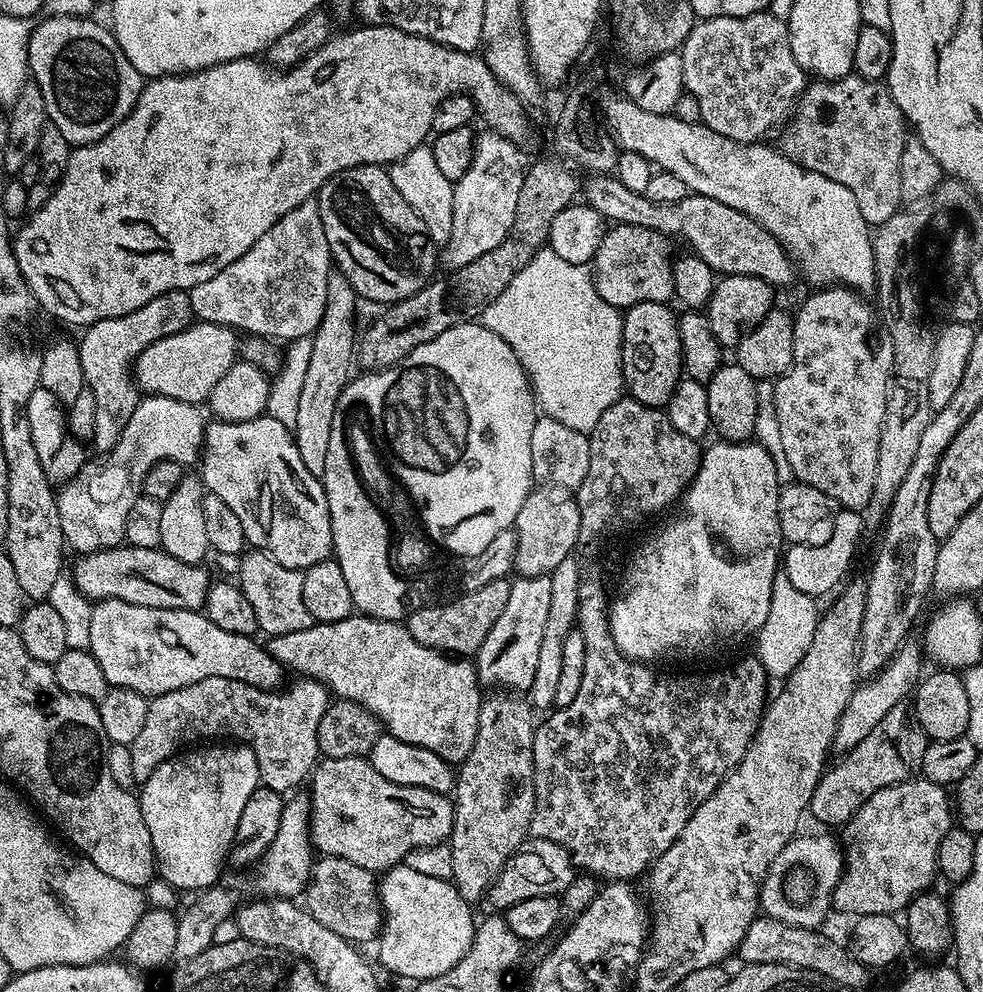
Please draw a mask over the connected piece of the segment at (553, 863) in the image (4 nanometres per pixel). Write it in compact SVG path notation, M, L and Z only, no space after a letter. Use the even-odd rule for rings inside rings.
M532 838L502 866L499 876L487 890L486 900L496 907L493 909L506 910L514 906L514 902L522 902L526 898L559 897L577 875L572 855L565 848L549 840Z

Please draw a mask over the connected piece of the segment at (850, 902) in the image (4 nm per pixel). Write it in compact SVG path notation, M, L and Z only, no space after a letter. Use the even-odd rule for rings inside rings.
M913 778L911 780L903 780L901 784L894 786L886 786L882 790L878 790L878 794L870 794L870 798L866 802L862 802L862 806L852 815L851 820L846 825L848 831L848 844L846 840L846 863L844 866L844 874L841 876L838 886L832 892L832 903L835 911L849 912L852 918L862 916L886 916L889 914L900 914L907 909L908 903L913 900L920 892L931 889L933 887L932 879L937 879L937 862L938 848L942 845L942 840L946 834L954 826L954 804L950 799L950 792L943 784L935 784L923 778Z

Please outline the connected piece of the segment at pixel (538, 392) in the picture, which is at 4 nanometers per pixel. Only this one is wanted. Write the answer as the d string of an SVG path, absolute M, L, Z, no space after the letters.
M540 248L534 258L530 258L514 278L510 278L510 286L506 286L490 306L486 306L482 322L512 347L529 378L539 411L554 418L554 422L590 434L594 426L598 426L598 418L602 418L602 414L606 414L606 410L625 395L622 370L624 317L621 309L610 306L597 294L589 265L562 262L552 248Z

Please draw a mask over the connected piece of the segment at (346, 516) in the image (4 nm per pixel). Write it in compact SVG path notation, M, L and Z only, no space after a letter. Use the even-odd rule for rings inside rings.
M326 456L326 470L322 479L326 502L330 506L334 559L338 566L342 566L342 575L350 586L353 609L376 620L403 621L406 613L402 610L402 598L406 595L406 584L392 580L392 572L388 572L388 562L384 560L387 527L385 519L381 519L378 502L374 502L359 478L354 478L350 458Z

